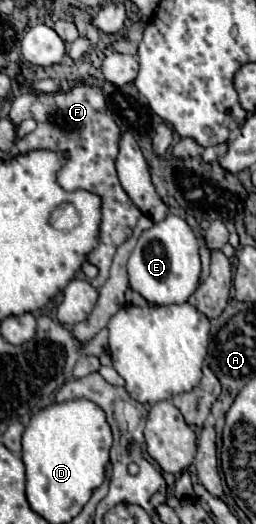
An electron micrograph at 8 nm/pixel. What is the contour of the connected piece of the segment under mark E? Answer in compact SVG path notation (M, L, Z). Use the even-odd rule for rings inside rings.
M168 213L166 219L162 219L162 223L154 223L154 227L142 231L128 259L130 287L156 305L188 301L188 297L198 287L200 269L202 267L198 255L198 239L186 221L172 213Z

